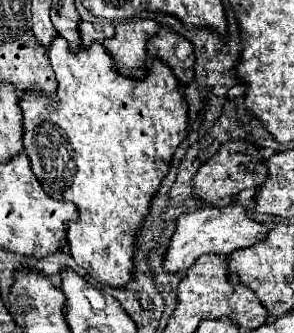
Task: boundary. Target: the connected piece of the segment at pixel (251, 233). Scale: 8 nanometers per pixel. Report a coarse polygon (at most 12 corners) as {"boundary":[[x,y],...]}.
{"boundary":[[242,205],[200,207],[176,221],[164,269],[190,269],[204,253],[230,255],[268,227]]}

